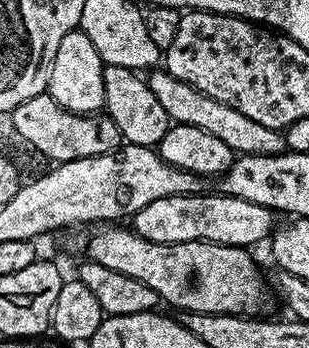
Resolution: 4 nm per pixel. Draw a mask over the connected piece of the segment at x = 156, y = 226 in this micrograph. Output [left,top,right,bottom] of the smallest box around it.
[133,192,273,248]

